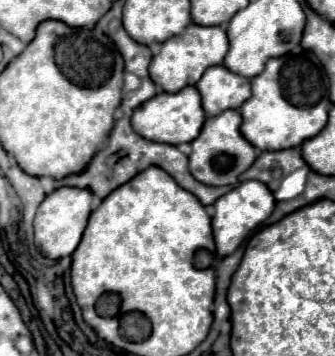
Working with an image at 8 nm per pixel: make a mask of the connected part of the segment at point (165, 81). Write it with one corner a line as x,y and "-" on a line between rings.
188,25
180,35
170,37
162,43
162,51
150,63
150,79
160,85
168,93
176,93
186,85
196,85
202,73
212,67
220,65
228,53
228,37
222,27
202,27
202,25

